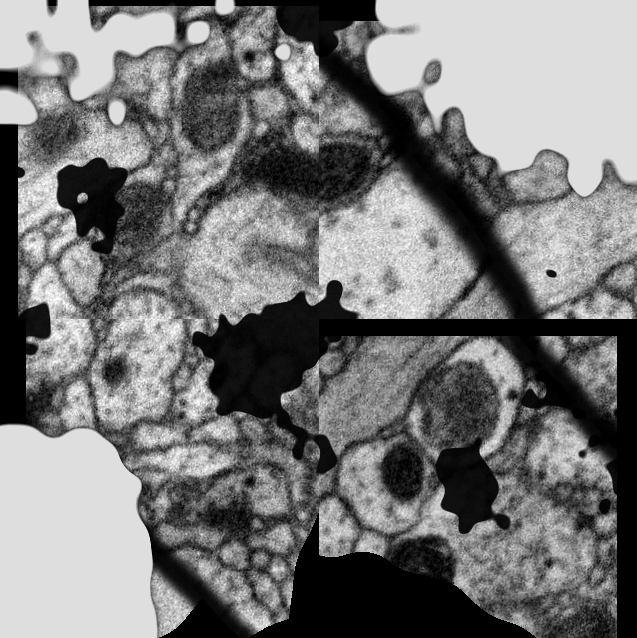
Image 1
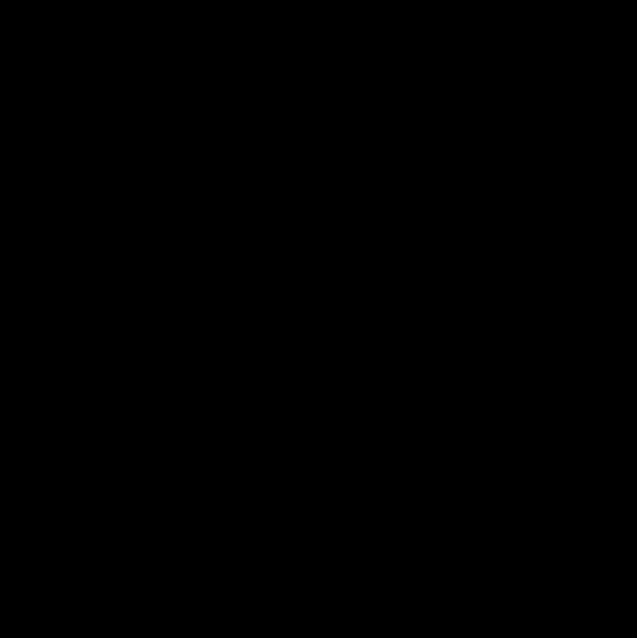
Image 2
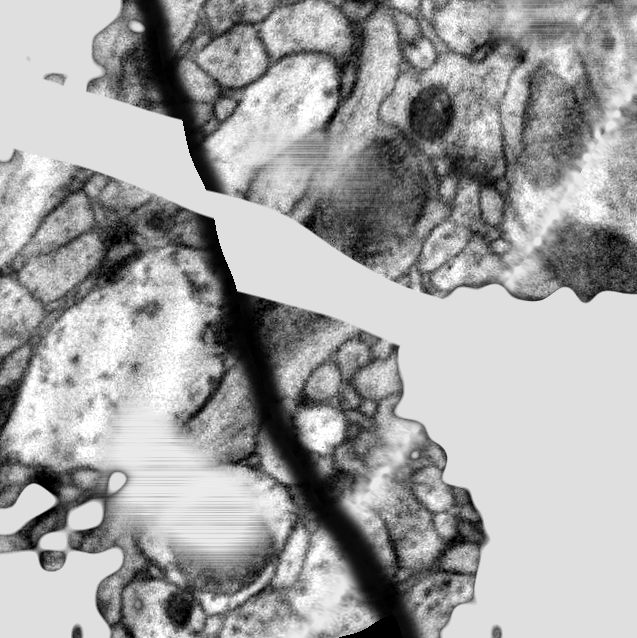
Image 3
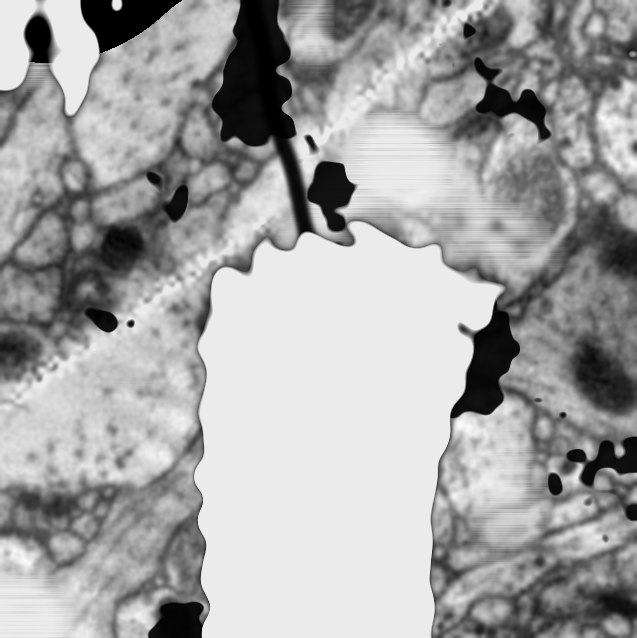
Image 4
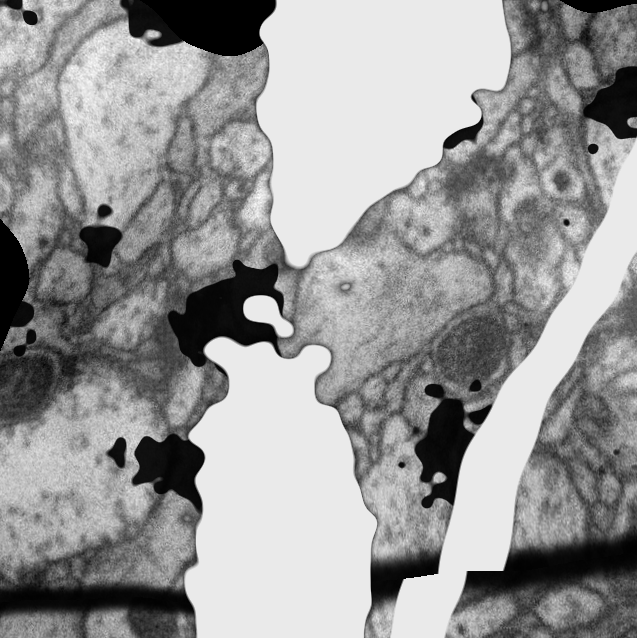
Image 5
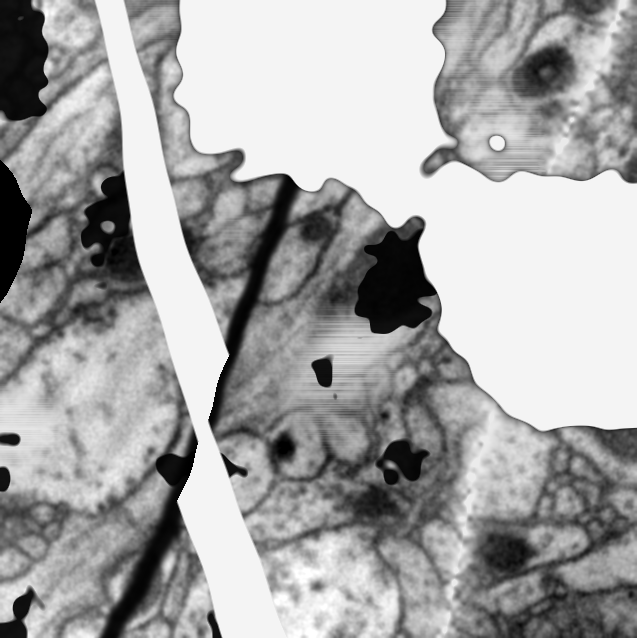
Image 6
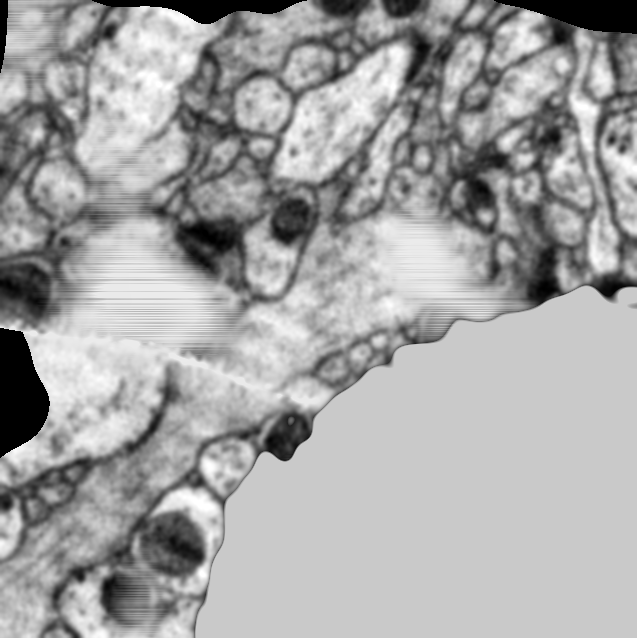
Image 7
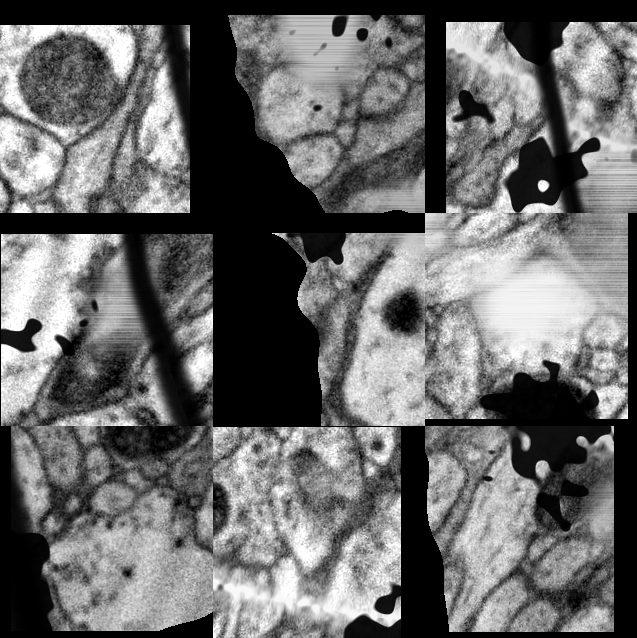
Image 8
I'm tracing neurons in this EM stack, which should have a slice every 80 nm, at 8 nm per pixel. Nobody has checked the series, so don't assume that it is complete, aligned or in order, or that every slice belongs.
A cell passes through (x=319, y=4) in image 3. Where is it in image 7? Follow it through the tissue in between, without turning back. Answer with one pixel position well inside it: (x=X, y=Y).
(x=312, y=63)

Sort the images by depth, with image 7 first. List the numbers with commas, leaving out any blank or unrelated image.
7, 5, 1, 4, 6, 3, 8

